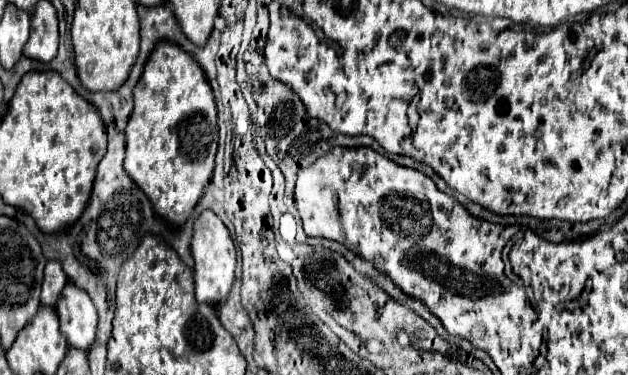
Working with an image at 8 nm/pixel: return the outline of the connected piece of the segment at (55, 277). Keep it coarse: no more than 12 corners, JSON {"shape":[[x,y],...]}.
{"shape":[[49,260],[43,272],[41,304],[55,306],[67,276],[61,262]]}

